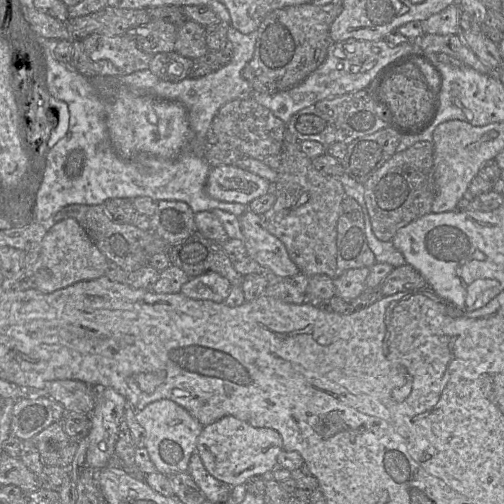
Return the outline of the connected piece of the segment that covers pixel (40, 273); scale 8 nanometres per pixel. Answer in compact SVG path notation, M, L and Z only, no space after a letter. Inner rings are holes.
M73 218L48 226L40 244L41 265L35 274L34 289L49 294L80 281L97 279L104 275L107 258L90 239L84 228Z

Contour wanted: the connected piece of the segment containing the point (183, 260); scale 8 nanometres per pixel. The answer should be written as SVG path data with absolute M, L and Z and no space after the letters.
M194 232L186 240L172 245L168 251L170 264L182 269L189 278L194 278L208 272L216 272L226 278L231 286L241 285L243 276L233 267L233 262L225 253L222 244Z

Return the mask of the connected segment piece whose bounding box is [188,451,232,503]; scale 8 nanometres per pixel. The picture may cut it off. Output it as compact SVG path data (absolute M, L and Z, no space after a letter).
M194 452L189 461L188 473L205 495L213 503L226 502L232 487L213 477L205 468L198 452Z

